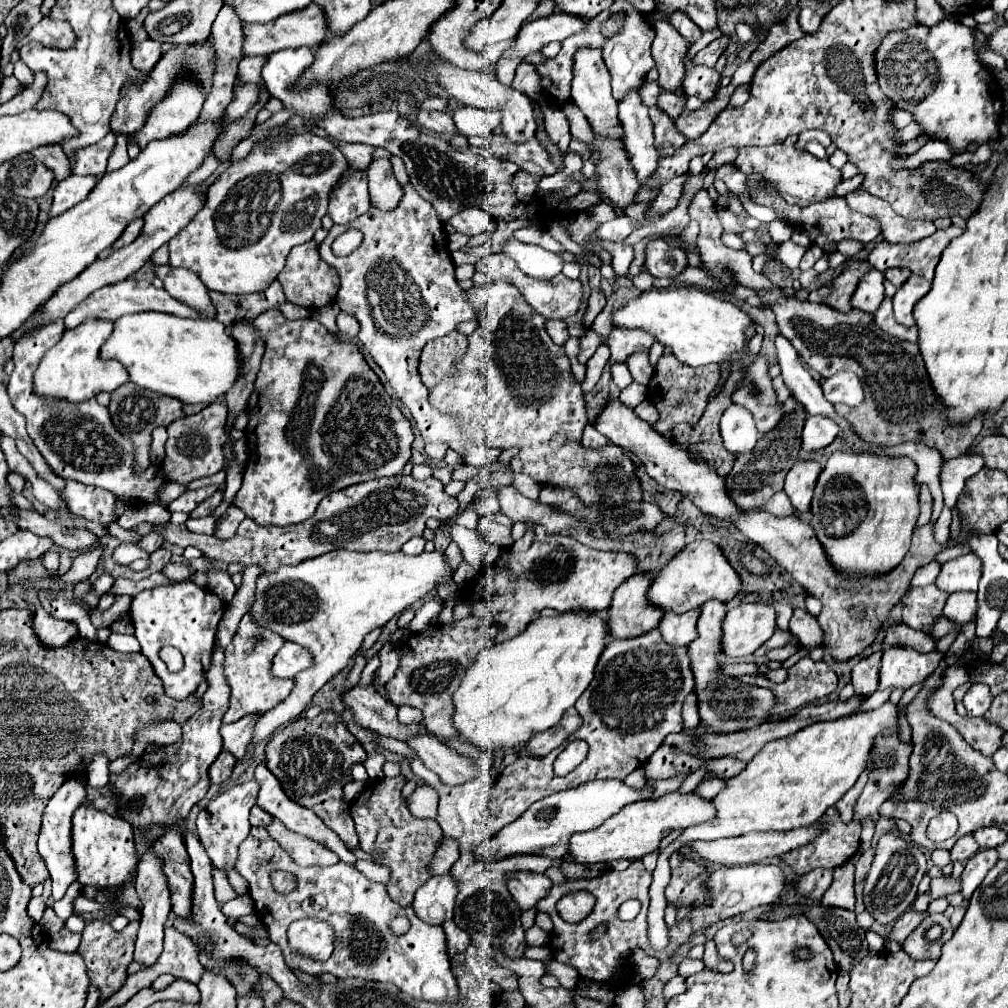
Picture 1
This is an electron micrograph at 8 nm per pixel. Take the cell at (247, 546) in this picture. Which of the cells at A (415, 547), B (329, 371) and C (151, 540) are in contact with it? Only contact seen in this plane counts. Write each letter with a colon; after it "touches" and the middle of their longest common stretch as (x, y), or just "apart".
A: touches (409, 540)
B: touches (319, 503)
C: touches (161, 533)

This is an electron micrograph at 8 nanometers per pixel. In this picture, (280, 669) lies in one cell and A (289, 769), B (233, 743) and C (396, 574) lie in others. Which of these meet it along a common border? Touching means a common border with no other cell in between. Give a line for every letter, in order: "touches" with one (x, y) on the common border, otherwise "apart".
A: apart
B: apart
C: touches (306, 651)

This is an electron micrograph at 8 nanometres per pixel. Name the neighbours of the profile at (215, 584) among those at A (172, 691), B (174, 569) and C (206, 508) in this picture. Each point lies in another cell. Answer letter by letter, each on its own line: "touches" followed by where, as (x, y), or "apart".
A: touches (216, 595)
B: touches (190, 567)
C: apart

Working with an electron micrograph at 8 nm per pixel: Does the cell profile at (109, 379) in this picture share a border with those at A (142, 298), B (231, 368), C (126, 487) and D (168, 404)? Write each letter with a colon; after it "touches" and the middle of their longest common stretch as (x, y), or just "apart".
A: touches (88, 320)
B: touches (112, 358)
C: touches (52, 398)
D: touches (120, 386)

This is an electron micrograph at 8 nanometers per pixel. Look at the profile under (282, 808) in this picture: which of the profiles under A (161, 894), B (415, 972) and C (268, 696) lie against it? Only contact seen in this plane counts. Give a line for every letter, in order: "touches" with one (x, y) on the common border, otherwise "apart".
A: apart
B: touches (347, 863)
C: apart

